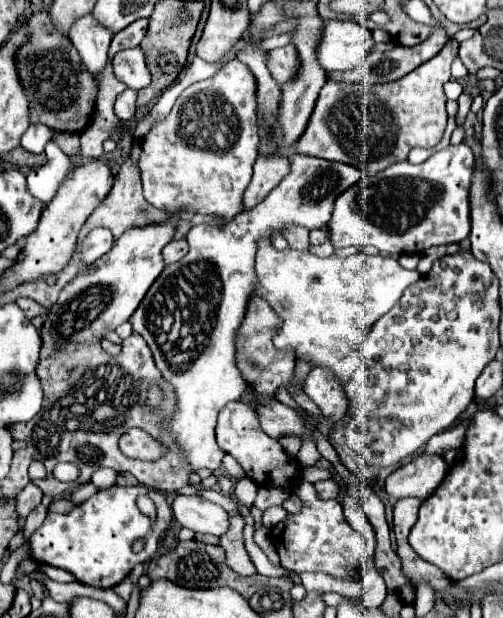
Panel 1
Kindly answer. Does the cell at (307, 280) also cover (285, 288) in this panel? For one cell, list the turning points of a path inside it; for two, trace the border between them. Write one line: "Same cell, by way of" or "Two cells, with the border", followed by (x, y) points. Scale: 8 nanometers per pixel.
Same cell, by way of (296, 286)

